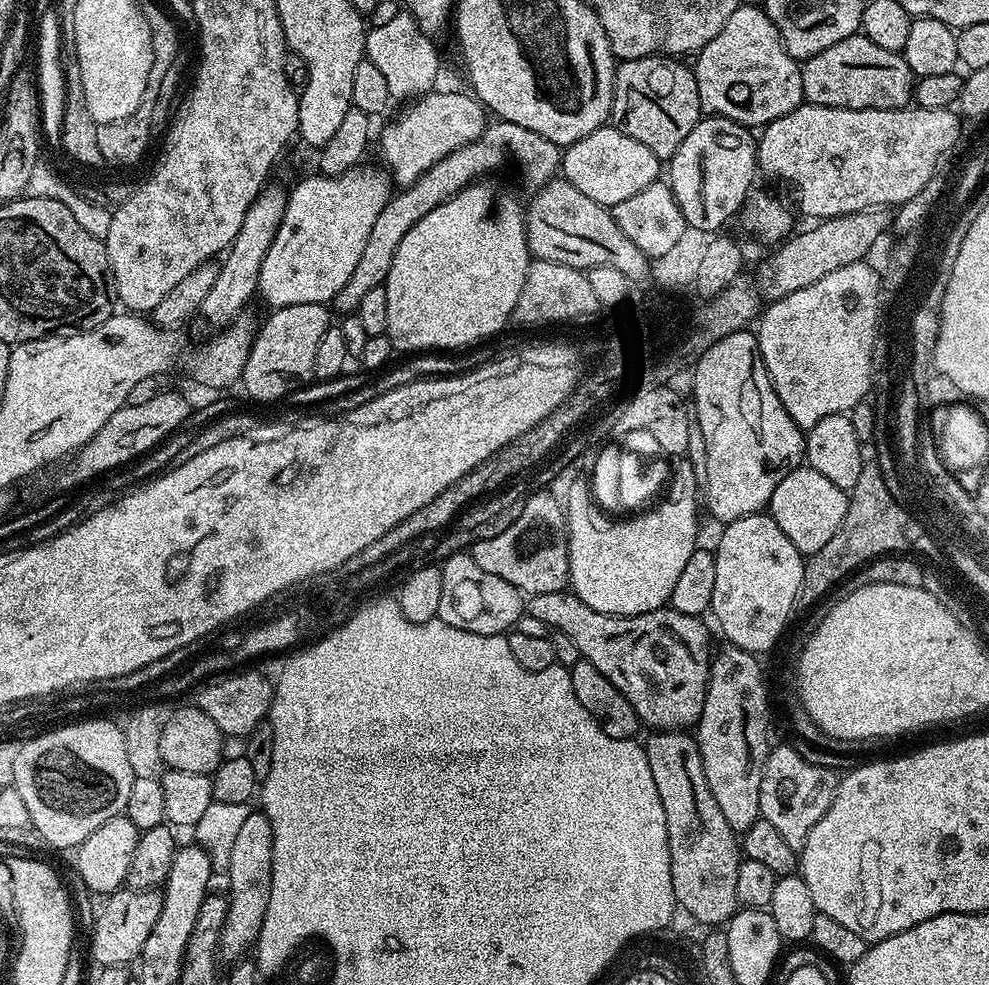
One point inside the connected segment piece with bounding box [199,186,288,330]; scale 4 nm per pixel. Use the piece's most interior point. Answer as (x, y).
(237, 282)

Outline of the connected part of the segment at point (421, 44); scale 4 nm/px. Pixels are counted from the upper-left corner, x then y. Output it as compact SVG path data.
M402 10L385 25L371 27L365 35L365 57L383 74L393 99L414 98L429 93L440 72L440 58L430 42L431 37L417 25L412 13Z

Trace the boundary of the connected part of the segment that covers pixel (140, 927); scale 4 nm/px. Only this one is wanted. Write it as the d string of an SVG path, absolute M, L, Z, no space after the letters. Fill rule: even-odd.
M127 886L107 897L96 916L96 925L92 928L92 956L97 960L97 965L131 965L131 960L133 963L146 946L146 938L150 938L154 922L158 922L163 901L163 895L159 891Z

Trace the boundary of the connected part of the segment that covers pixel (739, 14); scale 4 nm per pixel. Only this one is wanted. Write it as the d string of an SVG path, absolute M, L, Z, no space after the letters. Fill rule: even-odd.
M741 3L726 26L695 57L701 113L725 116L745 126L763 126L805 103L801 65L784 48L774 22L763 7ZM697 59L697 60L696 60Z

